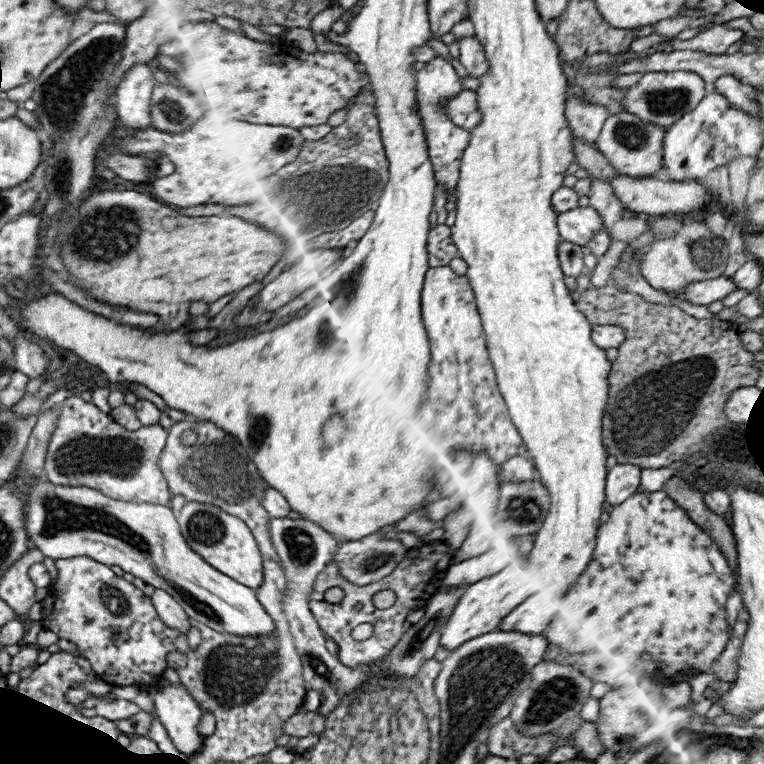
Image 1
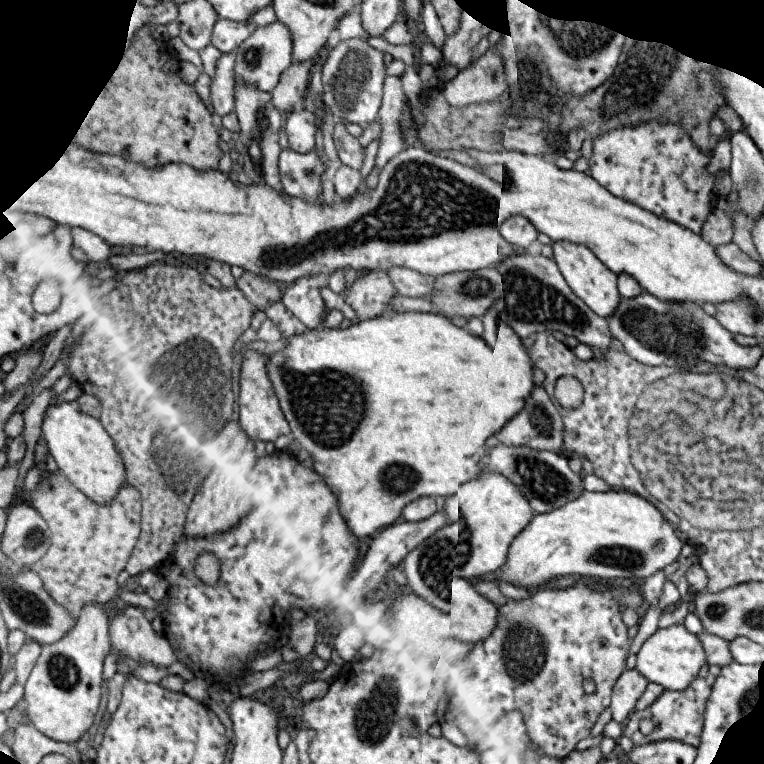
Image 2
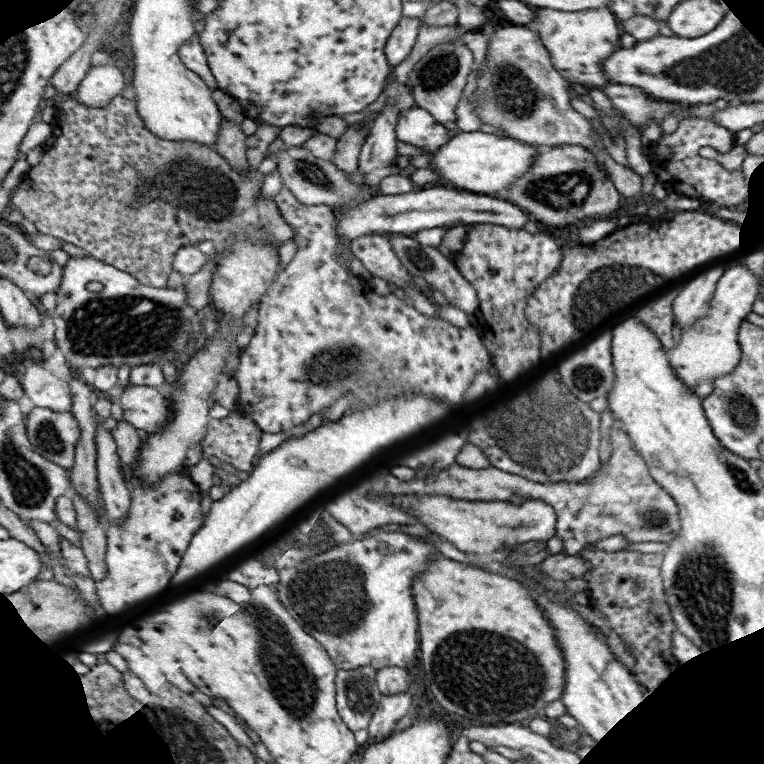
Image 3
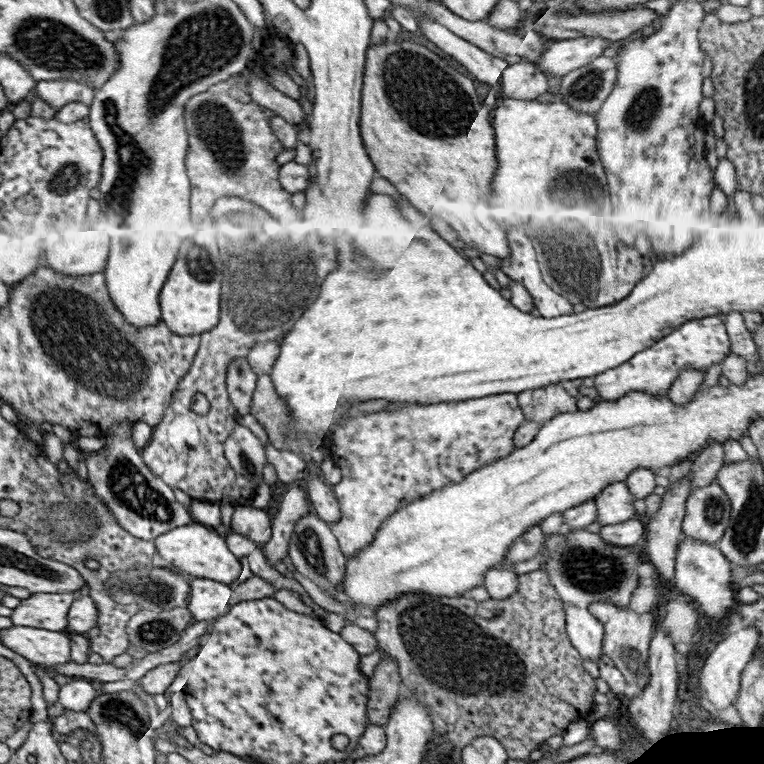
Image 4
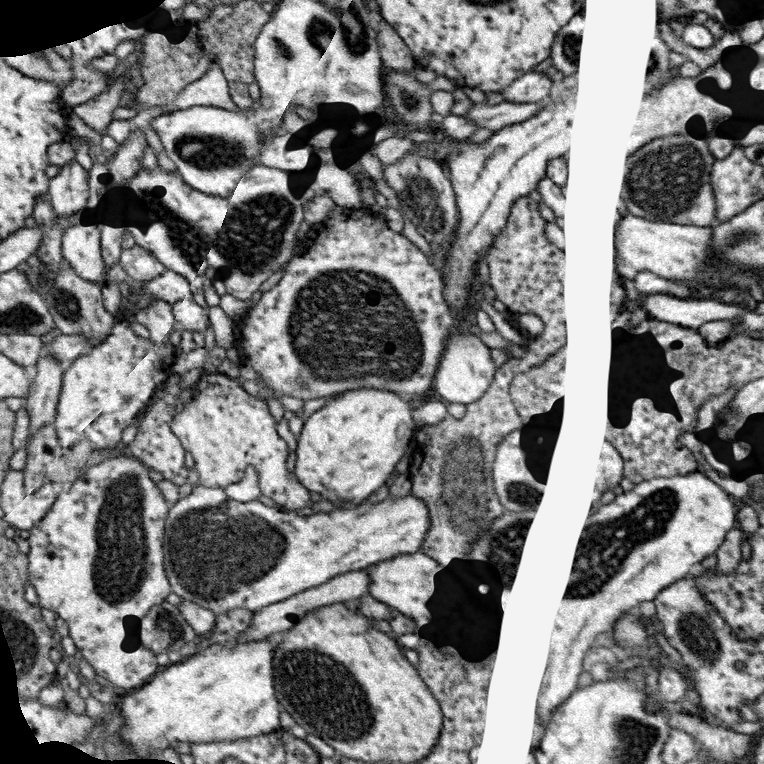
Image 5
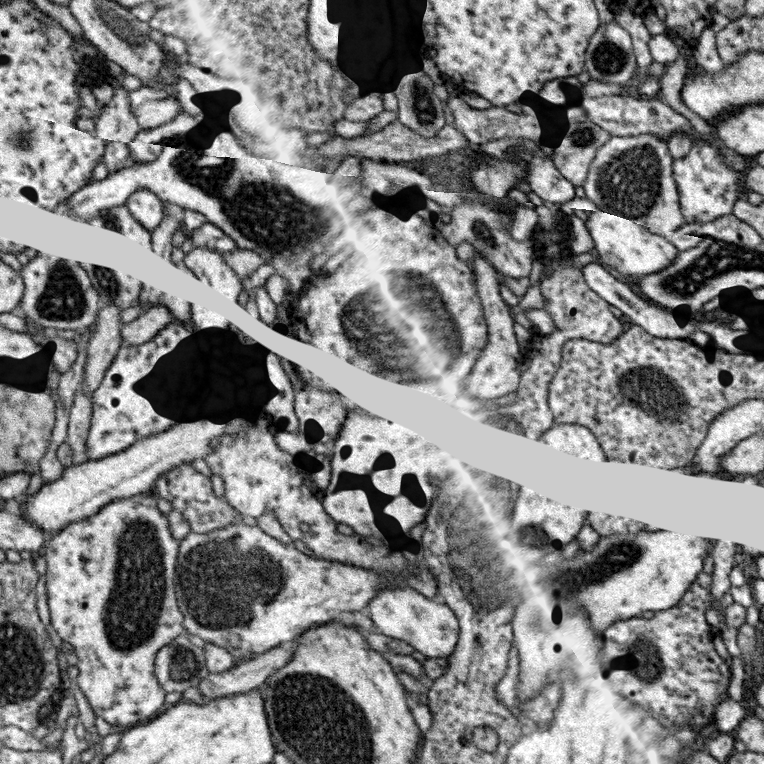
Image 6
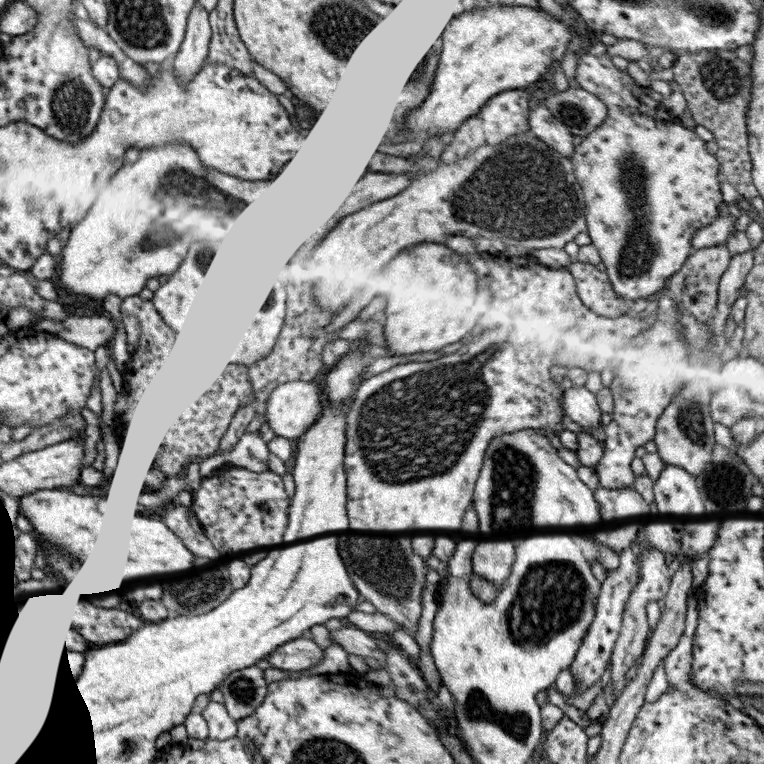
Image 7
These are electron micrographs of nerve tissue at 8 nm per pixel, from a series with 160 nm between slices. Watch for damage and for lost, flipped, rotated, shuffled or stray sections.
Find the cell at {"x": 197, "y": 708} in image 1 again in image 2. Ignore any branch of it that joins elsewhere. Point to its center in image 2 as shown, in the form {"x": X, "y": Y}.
{"x": 670, "y": 658}

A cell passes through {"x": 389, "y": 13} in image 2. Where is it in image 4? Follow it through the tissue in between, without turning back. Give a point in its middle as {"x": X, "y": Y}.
{"x": 584, "y": 571}

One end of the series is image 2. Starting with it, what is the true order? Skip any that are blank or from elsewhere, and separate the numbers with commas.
2, 1, 4, 3, 6, 5, 7

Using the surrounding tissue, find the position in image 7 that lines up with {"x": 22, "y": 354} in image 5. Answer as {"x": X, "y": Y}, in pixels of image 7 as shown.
{"x": 749, "y": 402}

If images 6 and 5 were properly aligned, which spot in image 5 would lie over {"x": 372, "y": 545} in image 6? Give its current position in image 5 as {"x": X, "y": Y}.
{"x": 354, "y": 504}

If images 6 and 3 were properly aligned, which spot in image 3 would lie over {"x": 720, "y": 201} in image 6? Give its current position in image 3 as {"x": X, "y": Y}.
{"x": 605, "y": 71}

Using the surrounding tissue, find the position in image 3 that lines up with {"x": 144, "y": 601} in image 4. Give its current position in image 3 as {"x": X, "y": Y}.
{"x": 477, "y": 82}

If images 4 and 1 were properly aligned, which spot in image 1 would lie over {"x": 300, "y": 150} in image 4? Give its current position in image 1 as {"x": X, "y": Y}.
{"x": 127, "y": 381}

